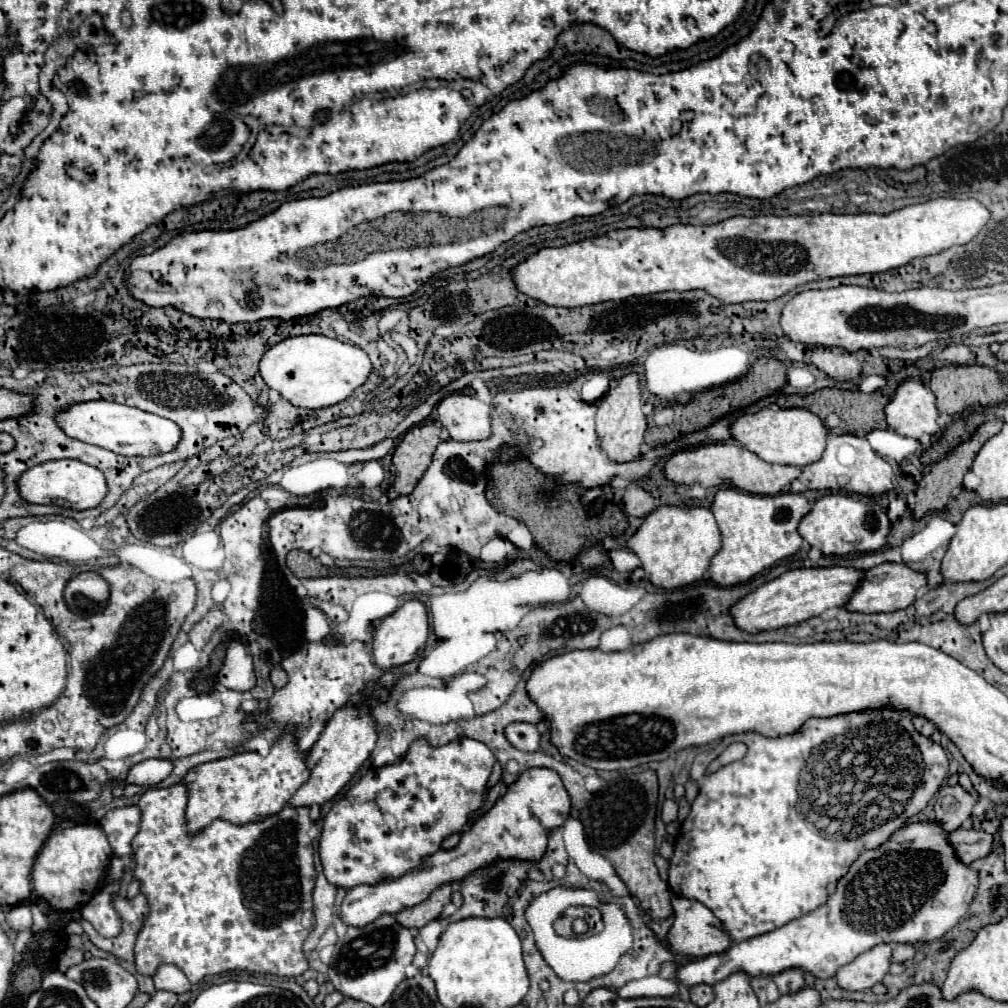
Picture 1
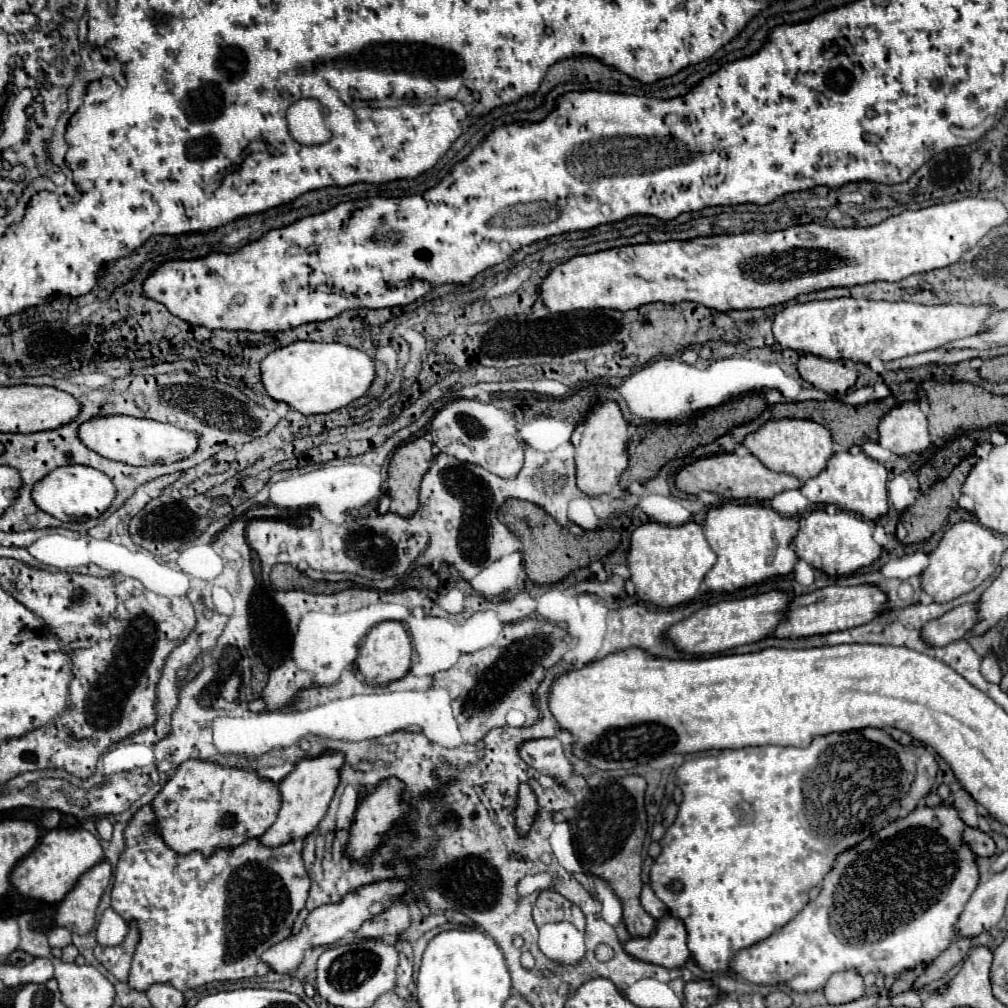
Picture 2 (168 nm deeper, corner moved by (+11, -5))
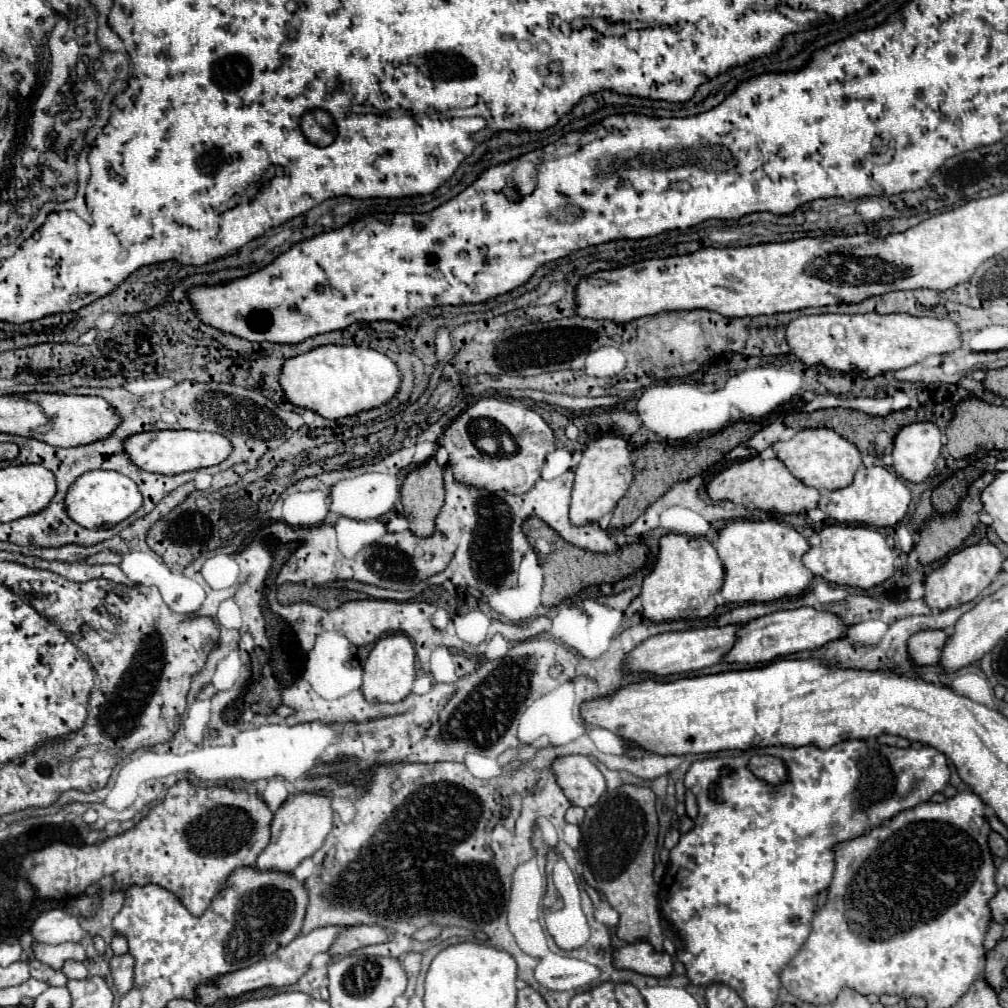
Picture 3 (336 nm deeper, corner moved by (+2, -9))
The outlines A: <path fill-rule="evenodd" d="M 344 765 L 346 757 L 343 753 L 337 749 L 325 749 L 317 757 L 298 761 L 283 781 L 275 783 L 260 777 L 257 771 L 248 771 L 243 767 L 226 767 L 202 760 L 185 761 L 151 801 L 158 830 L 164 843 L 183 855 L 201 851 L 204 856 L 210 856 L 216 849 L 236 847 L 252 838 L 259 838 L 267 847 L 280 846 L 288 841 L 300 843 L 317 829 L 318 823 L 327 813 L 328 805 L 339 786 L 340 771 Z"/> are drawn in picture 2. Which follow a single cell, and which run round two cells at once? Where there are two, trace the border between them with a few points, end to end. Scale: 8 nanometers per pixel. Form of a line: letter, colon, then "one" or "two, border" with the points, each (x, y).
A: two, border (279, 783), (277, 787), (281, 795), (281, 803), (276, 813), (276, 818), (259, 838)

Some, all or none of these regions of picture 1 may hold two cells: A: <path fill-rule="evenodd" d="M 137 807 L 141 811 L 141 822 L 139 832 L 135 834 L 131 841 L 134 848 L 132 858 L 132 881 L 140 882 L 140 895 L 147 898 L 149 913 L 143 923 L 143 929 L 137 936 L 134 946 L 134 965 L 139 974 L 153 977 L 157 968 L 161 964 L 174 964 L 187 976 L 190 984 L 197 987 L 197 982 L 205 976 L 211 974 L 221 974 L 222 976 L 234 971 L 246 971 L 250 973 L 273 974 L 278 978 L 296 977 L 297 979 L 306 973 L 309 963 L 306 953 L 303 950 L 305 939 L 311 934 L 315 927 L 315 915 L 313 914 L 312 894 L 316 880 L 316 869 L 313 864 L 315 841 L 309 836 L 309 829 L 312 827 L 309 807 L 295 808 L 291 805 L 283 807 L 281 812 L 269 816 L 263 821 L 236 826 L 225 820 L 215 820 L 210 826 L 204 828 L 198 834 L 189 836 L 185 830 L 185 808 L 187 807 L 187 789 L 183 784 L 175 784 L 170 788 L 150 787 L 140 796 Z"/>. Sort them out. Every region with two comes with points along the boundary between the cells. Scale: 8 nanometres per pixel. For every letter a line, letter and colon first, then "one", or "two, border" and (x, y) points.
A: one

